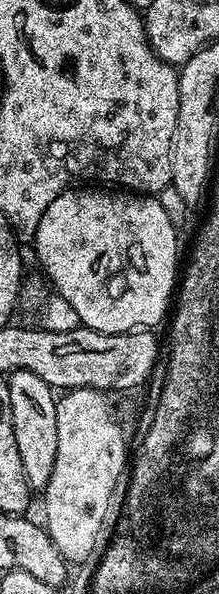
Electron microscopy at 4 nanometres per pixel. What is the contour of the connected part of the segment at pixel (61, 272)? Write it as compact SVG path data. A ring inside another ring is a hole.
M72 187L67 189L61 195L57 195L57 199L53 199L53 203L49 203L49 208L45 211L45 215L41 215L41 223L37 227L37 235L35 236L33 242L33 248L35 248L35 253L39 256L39 265L41 268L47 272L47 277L51 280L51 285L56 294L65 299L65 303L69 303L69 307L73 307L73 311L77 311L77 315L79 316L80 326L84 329L92 329L93 331L97 331L98 333L131 333L134 329L147 329L148 327L155 327L151 325L155 325L159 320L162 319L163 316L166 318L168 316L169 310L173 305L173 294L177 289L177 274L181 269L181 261L179 265L179 237L177 234L177 226L175 226L172 221L169 219L169 215L165 211L165 207L161 207L161 203L159 202L158 196L155 195L140 195L137 193L132 193L130 191L116 191L111 187Z

